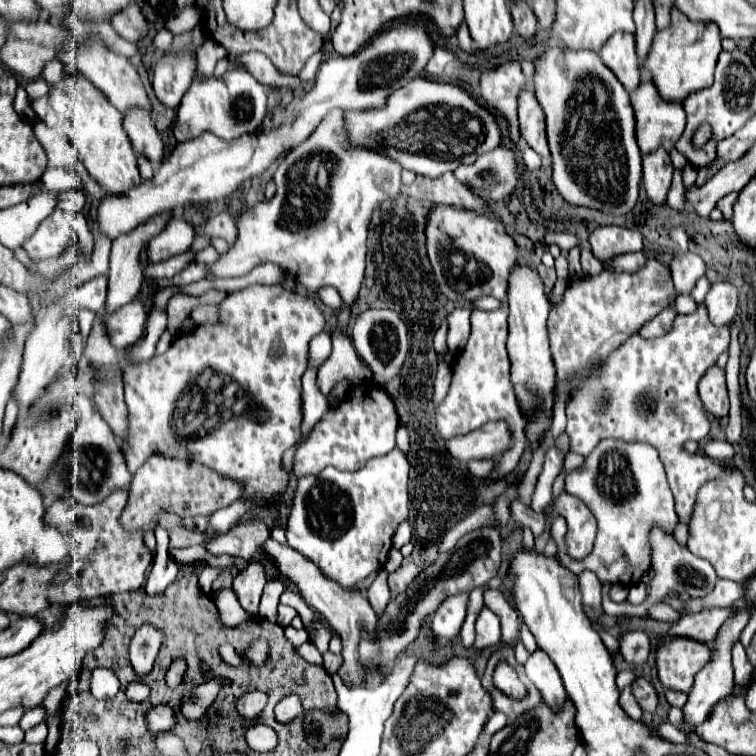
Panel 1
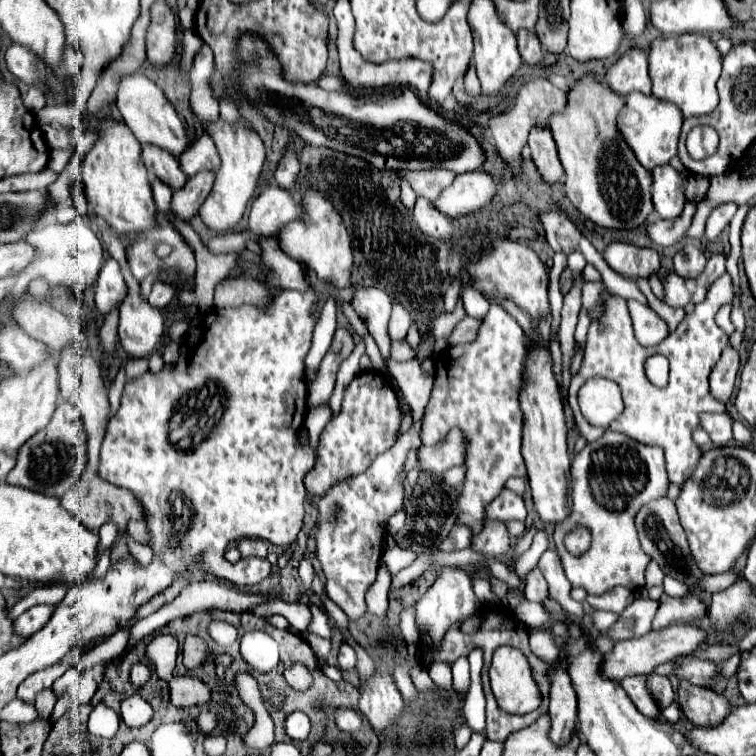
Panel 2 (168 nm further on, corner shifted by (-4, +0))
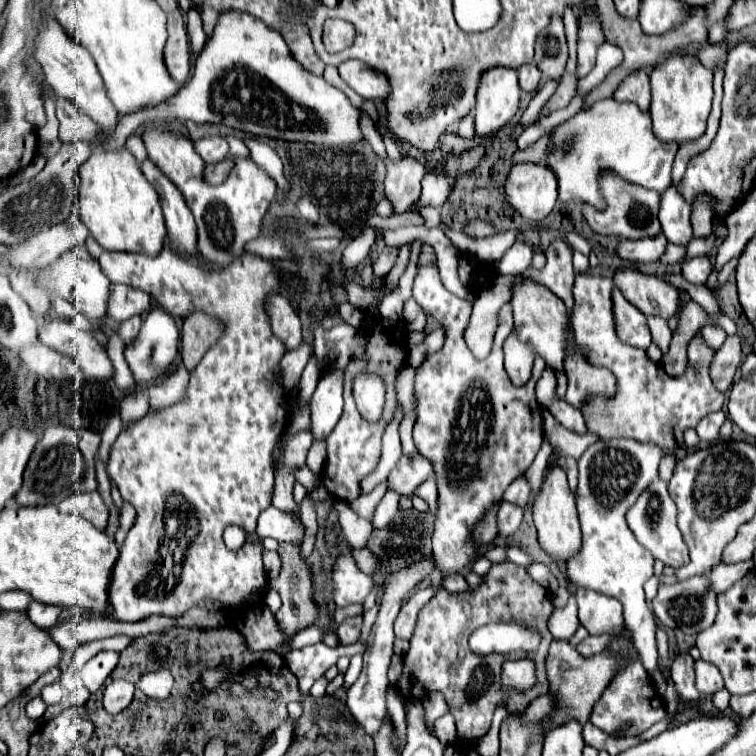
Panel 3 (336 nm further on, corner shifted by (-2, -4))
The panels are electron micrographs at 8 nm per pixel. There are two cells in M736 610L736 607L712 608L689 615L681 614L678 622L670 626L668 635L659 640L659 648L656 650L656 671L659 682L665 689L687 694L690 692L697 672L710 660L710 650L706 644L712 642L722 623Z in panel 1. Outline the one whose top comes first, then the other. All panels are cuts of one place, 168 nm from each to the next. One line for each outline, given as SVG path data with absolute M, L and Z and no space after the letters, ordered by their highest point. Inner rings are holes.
M736 607L705 609L698 613L681 614L677 623L670 626L668 637L686 638L708 644L712 642L722 623L734 614Z
M666 636L659 640L656 671L660 684L688 694L697 672L710 660L710 650L705 643L686 638Z

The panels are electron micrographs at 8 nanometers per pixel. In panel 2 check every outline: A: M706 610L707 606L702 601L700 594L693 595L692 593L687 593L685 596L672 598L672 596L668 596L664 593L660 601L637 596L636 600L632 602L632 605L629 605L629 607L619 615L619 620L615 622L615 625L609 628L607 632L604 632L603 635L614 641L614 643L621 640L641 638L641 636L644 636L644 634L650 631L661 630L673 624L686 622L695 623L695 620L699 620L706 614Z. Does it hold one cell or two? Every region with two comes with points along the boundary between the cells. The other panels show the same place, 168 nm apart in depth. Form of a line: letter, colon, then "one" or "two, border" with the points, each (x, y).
A: two, border (660, 601), (651, 623), (652, 630)

